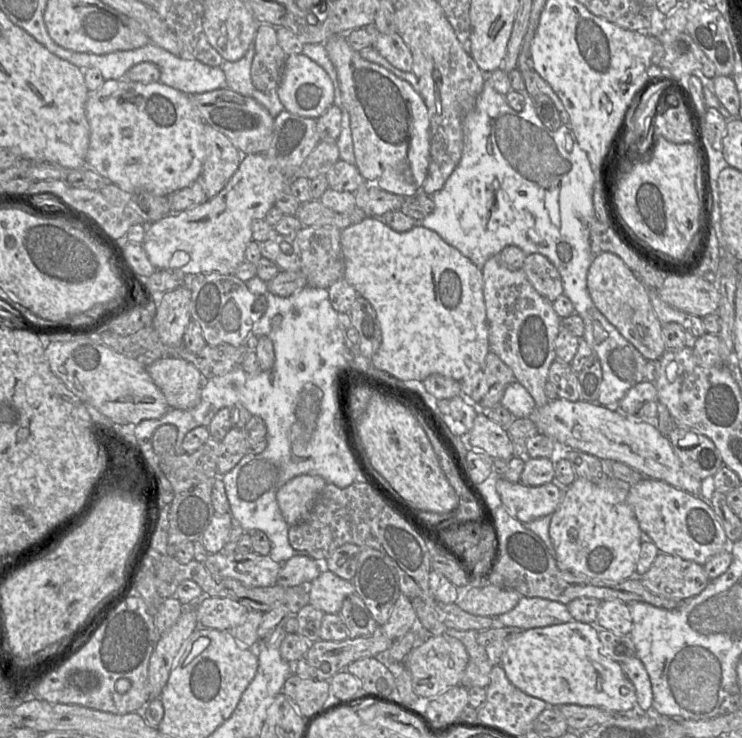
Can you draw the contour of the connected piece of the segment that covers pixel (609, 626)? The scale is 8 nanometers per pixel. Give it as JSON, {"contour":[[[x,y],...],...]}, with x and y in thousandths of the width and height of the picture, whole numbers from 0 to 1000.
{"contour":[[[834,813],[811,814],[806,824],[803,844],[832,862],[848,859],[852,839],[846,820]]]}

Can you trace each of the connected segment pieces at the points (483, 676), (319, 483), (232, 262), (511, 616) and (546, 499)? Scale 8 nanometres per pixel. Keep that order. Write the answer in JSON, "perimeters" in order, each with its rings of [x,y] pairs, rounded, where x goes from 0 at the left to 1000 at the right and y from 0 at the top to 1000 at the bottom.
{"perimeters":[[[[602,851],[600,859],[624,871],[631,886],[631,898],[620,928],[635,931],[656,931],[664,901],[660,898],[654,881],[643,871],[643,854],[616,854]]],[[[403,644],[373,667],[377,694],[389,713],[410,706],[441,653],[426,644]]],[[[357,209],[327,210],[319,232],[291,266],[197,305],[191,335],[201,354],[210,366],[230,370],[315,371],[330,352],[330,339],[340,327],[340,304],[357,295],[389,245]]],[[[706,808],[690,827],[666,836],[678,848],[708,854],[775,841],[759,817]]],[[[679,648],[668,652],[668,665],[678,686],[704,709],[713,709],[733,699],[743,699],[756,682],[760,663],[749,653],[729,659],[708,659]]]]}

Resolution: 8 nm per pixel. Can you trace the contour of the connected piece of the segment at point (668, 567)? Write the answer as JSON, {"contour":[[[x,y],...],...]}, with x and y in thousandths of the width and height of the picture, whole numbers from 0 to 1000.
{"contour":[[[891,748],[873,774],[860,783],[877,804],[906,813],[938,808],[956,789],[946,766]]]}

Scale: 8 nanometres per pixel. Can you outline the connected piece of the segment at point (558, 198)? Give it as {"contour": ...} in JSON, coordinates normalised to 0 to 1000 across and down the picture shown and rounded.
{"contour":[[[655,104],[639,148],[625,161],[625,201],[620,220],[598,252],[582,264],[584,287],[561,299],[561,305],[588,314],[647,366],[659,350],[671,347],[686,332],[699,335],[709,346],[726,343],[735,347],[753,369],[759,398],[770,407],[774,424],[787,435],[786,459],[807,486],[811,516],[803,546],[826,551],[850,524],[869,515],[872,488],[805,419],[791,393],[791,369],[803,347],[795,332],[802,238],[768,168],[756,169],[749,178],[740,176],[725,160],[710,122],[701,125],[709,130],[706,144],[702,150],[694,150],[683,140],[681,129],[670,125]]]}

